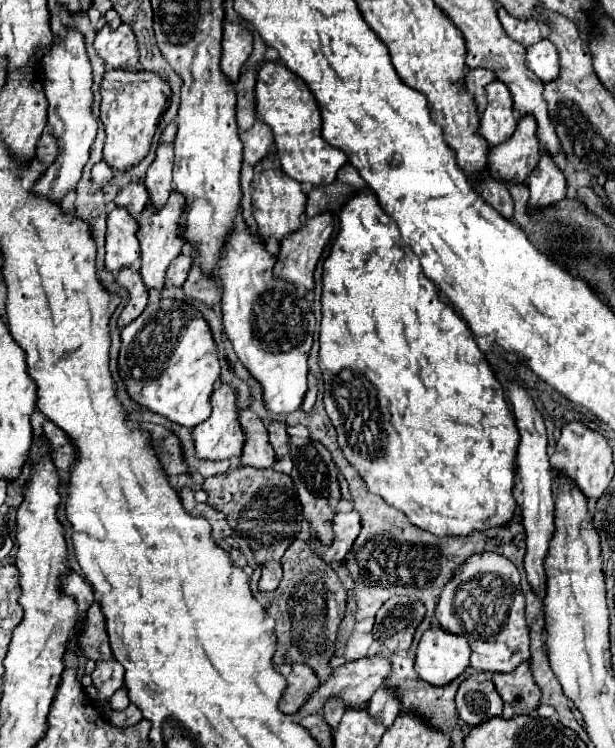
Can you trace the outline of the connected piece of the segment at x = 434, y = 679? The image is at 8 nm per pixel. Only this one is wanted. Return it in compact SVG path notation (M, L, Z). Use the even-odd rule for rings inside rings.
M429 626L423 632L415 656L415 672L421 680L443 686L463 674L467 666L469 644L465 636L451 634L441 626Z

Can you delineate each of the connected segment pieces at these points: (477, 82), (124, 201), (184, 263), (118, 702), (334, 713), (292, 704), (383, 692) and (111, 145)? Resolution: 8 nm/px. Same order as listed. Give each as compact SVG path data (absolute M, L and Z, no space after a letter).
M471 68L471 70L465 74L465 88L467 88L467 92L473 96L479 112L483 112L483 108L485 108L485 104L487 104L485 86L487 86L491 80L497 80L497 76L495 76L495 72L491 72L491 70L487 70L487 68Z
M143 182L137 184L129 184L127 188L123 188L115 200L113 200L119 208L125 208L135 220L141 218L141 212L147 206L147 190L143 188Z
M181 252L167 268L167 284L171 286L183 286L183 282L187 280L187 274L191 270L191 256L187 252Z
M121 686L107 702L109 702L109 706L111 706L113 710L119 710L119 712L125 710L125 708L129 706L129 694L127 694L127 688Z
M329 700L329 702L325 704L325 708L323 708L323 716L325 716L327 724L331 726L331 732L337 730L337 726L339 726L343 714L345 714L345 706L343 706L341 700Z
M307 664L291 666L291 672L287 674L285 694L279 700L279 710L283 714L295 714L303 706L303 700L307 700L307 696L317 686L319 686L319 678L311 666Z
M381 686L381 688L377 688L375 696L371 696L371 700L367 704L367 712L375 722L389 728L395 722L395 718L399 716L401 706L399 706L399 700L385 686Z
M109 70L101 82L101 106L99 118L105 124L105 148L103 160L115 172L127 172L131 166L139 164L151 148L153 134L157 130L157 120L165 112L171 88L167 82L159 80L153 72L129 72L129 70Z

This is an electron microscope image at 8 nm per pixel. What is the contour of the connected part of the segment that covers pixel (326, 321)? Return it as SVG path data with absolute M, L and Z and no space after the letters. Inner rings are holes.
M361 188L361 190L357 190L357 192L343 204L343 208L341 208L341 212L339 212L339 232L337 232L335 244L331 246L329 256L327 256L327 260L323 262L319 368L321 368L321 374L323 374L323 386L325 386L325 392L323 392L325 410L327 410L327 414L329 414L331 424L333 424L335 430L337 430L339 446L341 446L341 450L343 450L347 462L361 474L361 478L367 482L367 488L369 488L373 494L381 496L387 504L391 504L393 508L401 510L401 512L403 512L415 526L419 526L419 528L423 528L423 530L429 530L429 532L435 534L435 536L461 536L461 534L465 536L467 532L473 532L473 530L487 530L487 528L499 526L499 524L503 524L505 520L509 520L509 518L513 516L513 508L515 508L515 498L513 498L513 478L515 478L515 458L517 458L517 446L519 446L519 432L517 432L517 426L515 426L515 418L511 416L511 412L509 412L509 408L507 408L507 404L505 404L505 400L503 400L503 390L501 390L501 386L499 386L499 382L497 382L497 378L495 378L495 372L491 370L489 362L485 360L483 352L479 350L479 346L477 346L477 342L475 342L475 336L473 336L469 324L467 324L467 322L465 322L465 320L463 320L463 318L461 318L461 316L459 316L459 314L457 314L457 312L455 312L455 310L453 310L441 296L439 296L439 292L437 292L437 288L433 286L433 282L423 274L423 270L421 270L421 266L419 266L419 260L417 260L417 256L413 254L411 246L409 246L407 242L403 242L397 224L395 224L395 222L381 210L381 206L379 206L379 202L377 202L375 194L373 194L369 188Z

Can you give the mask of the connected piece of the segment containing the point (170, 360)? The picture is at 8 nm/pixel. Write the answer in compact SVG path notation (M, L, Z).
M161 298L121 330L119 376L129 398L179 426L195 428L211 416L209 394L219 370L217 346L207 322L199 310L183 300Z

